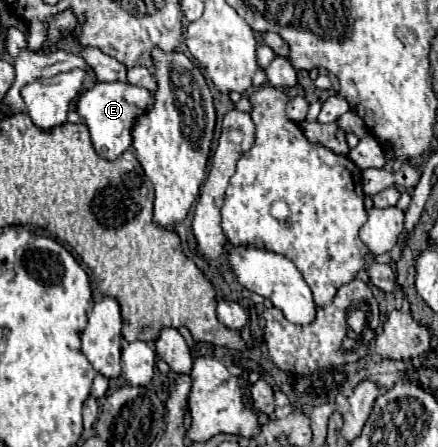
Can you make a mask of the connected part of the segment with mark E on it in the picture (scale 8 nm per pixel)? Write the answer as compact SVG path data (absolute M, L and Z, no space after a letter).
M114 81L114 83L96 83L92 89L84 91L76 99L76 113L82 117L82 121L90 129L96 153L106 159L116 159L132 145L130 129L132 129L134 119L140 113L144 113L150 105L152 105L150 91L136 87L136 85L130 85L130 83Z

